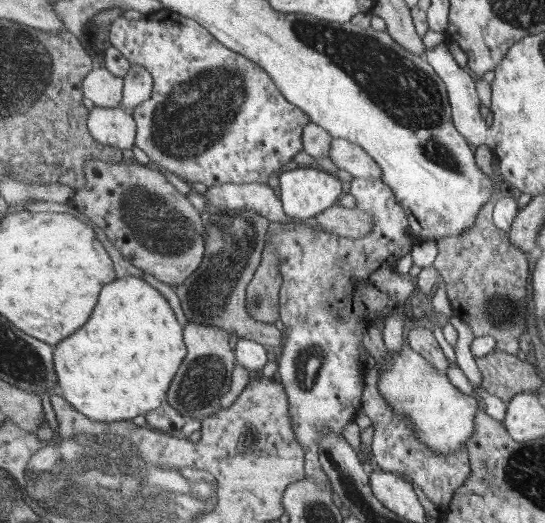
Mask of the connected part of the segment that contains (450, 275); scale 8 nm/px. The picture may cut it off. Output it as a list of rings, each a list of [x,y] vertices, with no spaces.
[[[486,144],[481,146],[477,152],[477,164],[481,167],[481,171],[494,180],[494,194],[491,195],[488,202],[481,208],[477,222],[473,228],[465,230],[465,234],[461,236],[447,236],[440,238],[438,241],[438,258],[434,263],[437,272],[441,272],[447,284],[446,294],[453,308],[453,314],[463,318],[463,322],[467,322],[473,330],[476,337],[491,336],[494,338],[494,350],[492,352],[509,353],[517,355],[519,350],[519,336],[527,330],[525,326],[525,316],[527,316],[527,274],[529,274],[529,264],[525,262],[525,254],[521,250],[514,248],[508,240],[508,234],[499,230],[492,220],[492,206],[495,204],[499,196],[499,184],[501,183],[497,173],[494,173],[492,164],[493,154]]]

